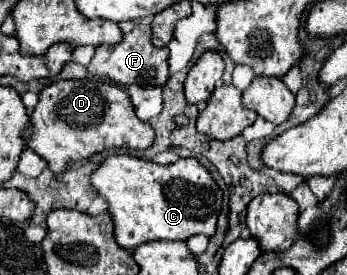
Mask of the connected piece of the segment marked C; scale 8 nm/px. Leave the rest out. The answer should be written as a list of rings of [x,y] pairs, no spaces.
[[[113,154],[93,172],[91,184],[107,200],[115,220],[115,240],[125,250],[153,240],[187,240],[193,234],[211,238],[215,234],[223,194],[209,170],[195,158],[161,166],[143,158]]]

